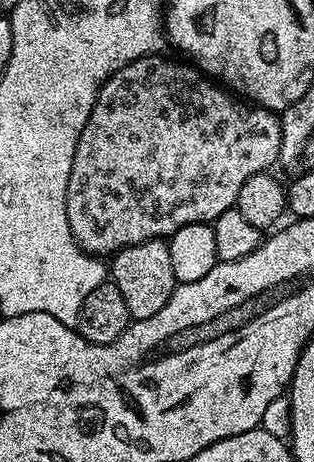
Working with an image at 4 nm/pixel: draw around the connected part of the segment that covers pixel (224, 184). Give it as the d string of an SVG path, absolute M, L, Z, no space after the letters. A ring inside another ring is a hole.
M166 55L141 57L120 67L120 71L113 73L100 87L88 123L84 131L80 131L80 139L76 143L76 155L72 159L72 175L68 179L66 192L68 227L72 227L74 242L85 253L113 255L124 247L132 247L136 243L168 239L185 225L213 223L224 211L237 206L240 187L244 187L244 183L248 183L252 175L273 170L275 168L273 165L279 164L280 139L282 138L282 123L279 114L261 107L251 107L245 100L227 92L219 82L207 77L201 69L190 63L185 64L169 61Z

